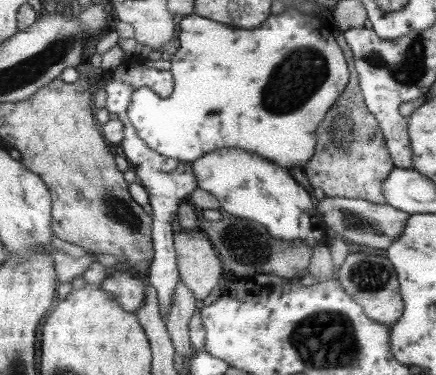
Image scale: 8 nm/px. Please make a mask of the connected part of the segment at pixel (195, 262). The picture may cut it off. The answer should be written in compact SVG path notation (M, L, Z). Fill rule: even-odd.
M200 228L192 232L175 235L175 250L178 255L179 279L194 294L195 299L203 299L222 279L222 263L218 259L215 246Z

